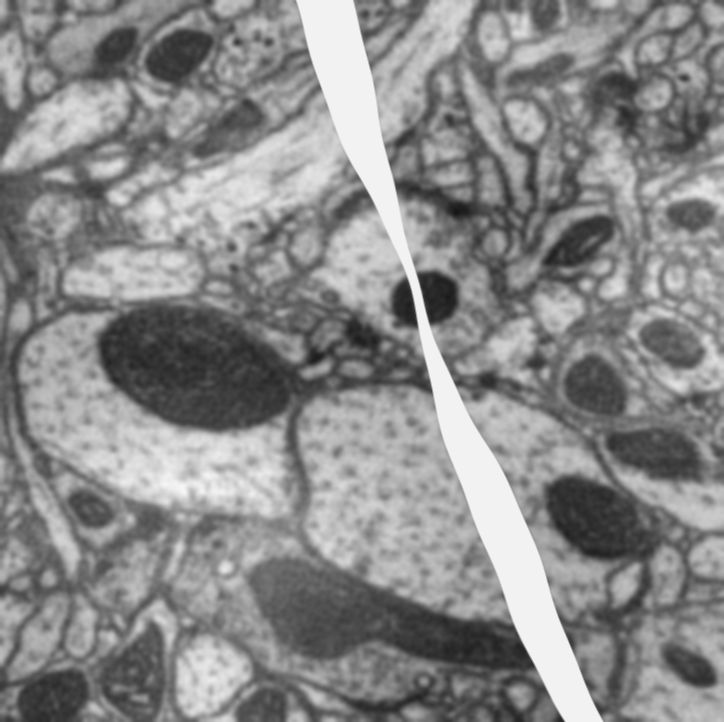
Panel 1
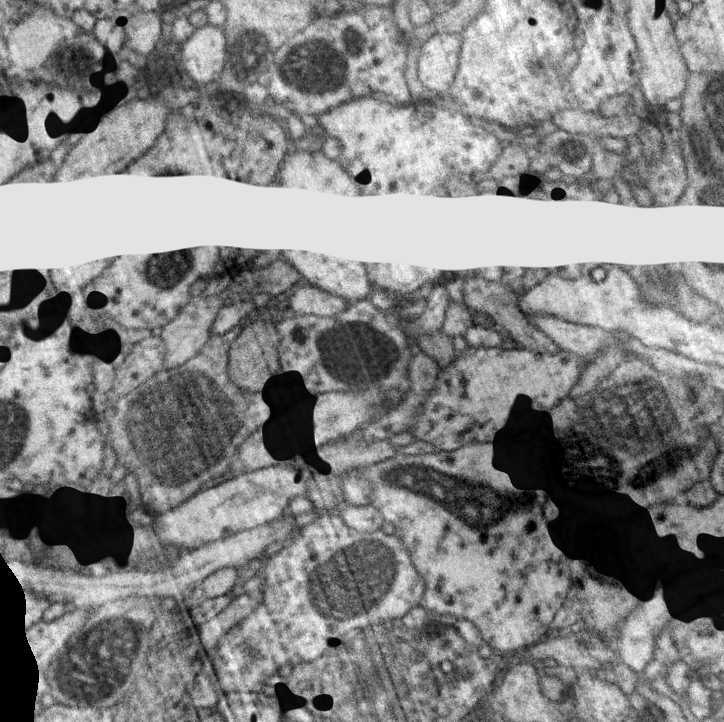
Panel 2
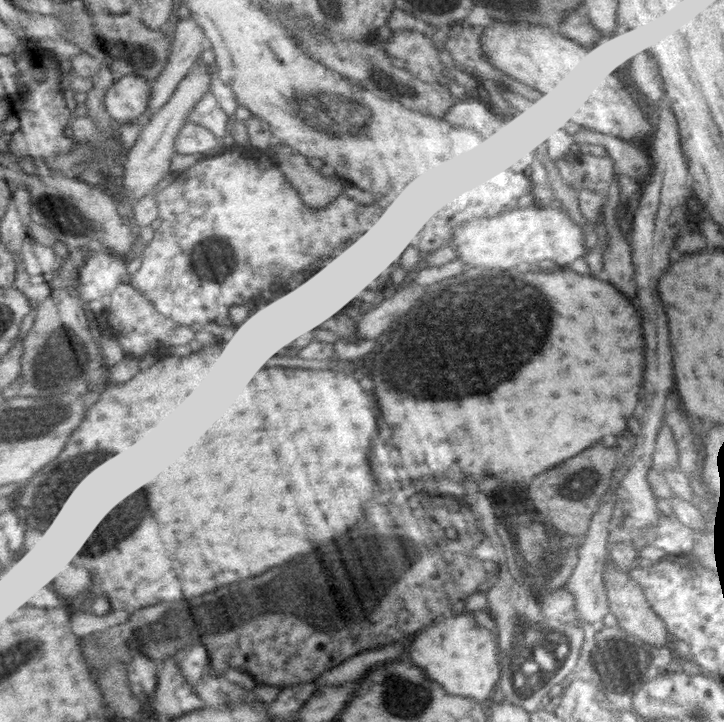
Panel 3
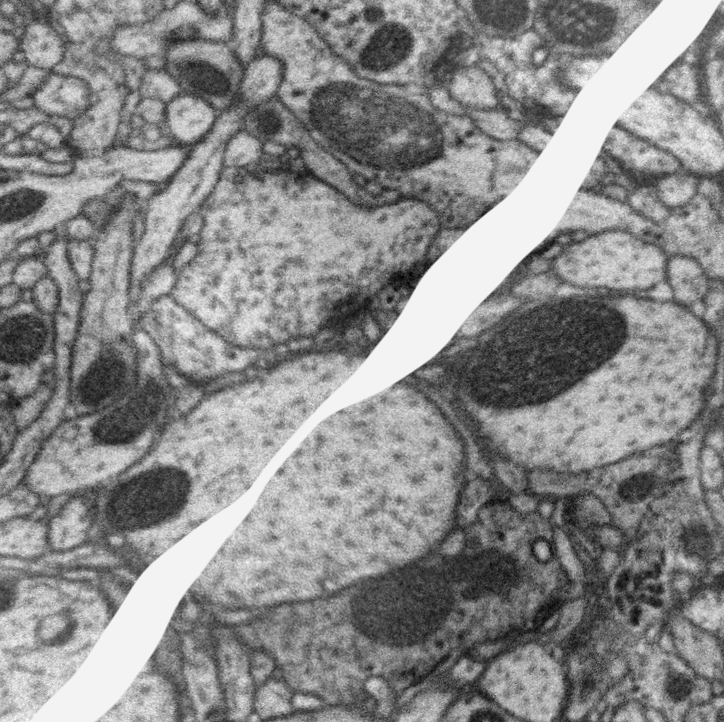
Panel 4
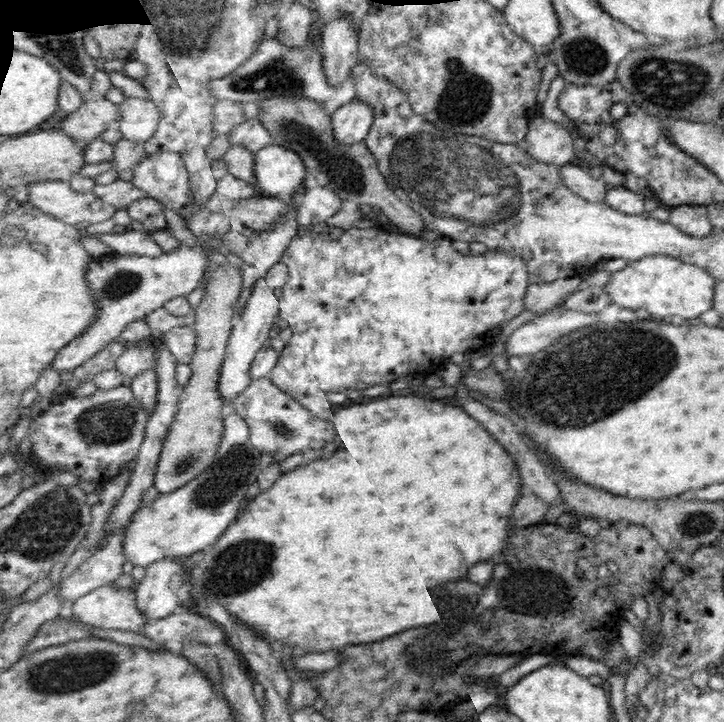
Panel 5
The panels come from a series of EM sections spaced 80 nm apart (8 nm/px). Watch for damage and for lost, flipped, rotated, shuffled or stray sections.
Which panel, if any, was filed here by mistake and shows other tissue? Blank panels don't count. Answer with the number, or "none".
2

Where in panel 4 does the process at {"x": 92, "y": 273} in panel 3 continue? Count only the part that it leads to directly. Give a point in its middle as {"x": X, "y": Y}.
{"x": 162, "y": 284}

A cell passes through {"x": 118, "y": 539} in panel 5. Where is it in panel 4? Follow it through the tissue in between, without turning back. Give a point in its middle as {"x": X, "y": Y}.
{"x": 21, "y": 501}

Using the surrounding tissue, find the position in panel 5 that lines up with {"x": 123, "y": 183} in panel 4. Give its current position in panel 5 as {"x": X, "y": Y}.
{"x": 219, "y": 265}

